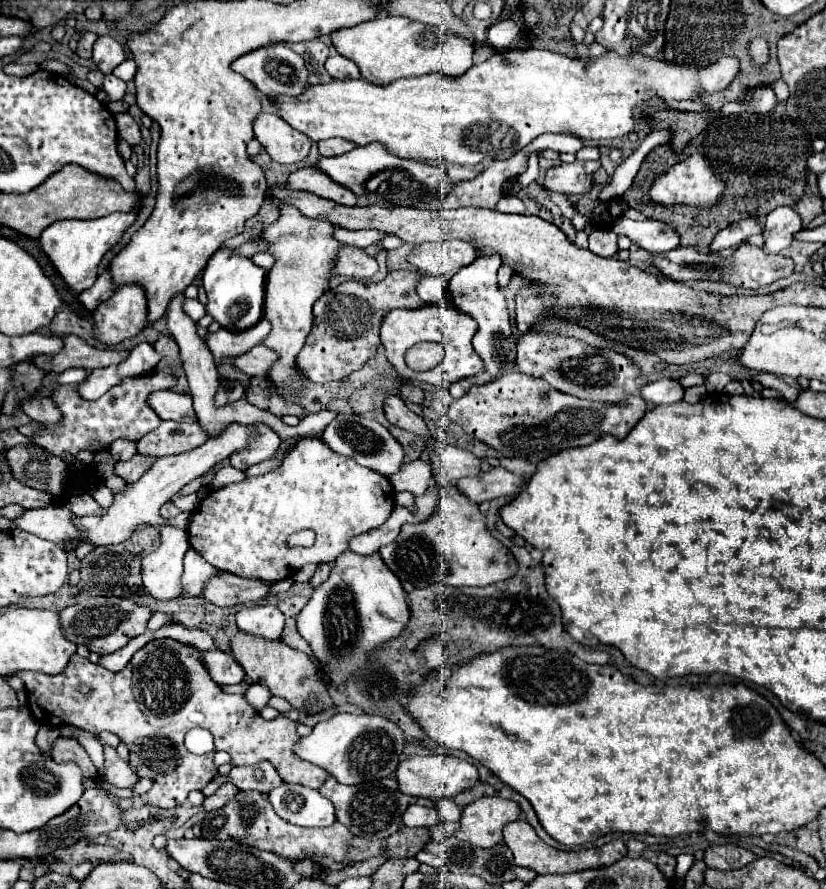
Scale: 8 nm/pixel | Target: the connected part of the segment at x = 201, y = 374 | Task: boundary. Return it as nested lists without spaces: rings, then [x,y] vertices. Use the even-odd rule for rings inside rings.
[[[178,294],[172,298],[172,302],[168,304],[168,310],[166,310],[166,324],[168,324],[168,330],[172,334],[172,338],[176,340],[176,344],[180,346],[180,366],[188,378],[188,386],[190,386],[190,394],[194,398],[194,410],[196,410],[196,416],[200,416],[200,422],[202,426],[206,426],[206,430],[210,430],[210,436],[214,434],[220,434],[230,422],[242,422],[242,424],[254,424],[254,422],[264,422],[266,426],[272,426],[272,430],[276,434],[280,434],[282,440],[292,440],[292,438],[298,438],[298,436],[308,436],[308,434],[322,434],[324,426],[336,416],[336,412],[330,412],[330,410],[322,410],[322,412],[316,412],[316,414],[310,414],[306,416],[298,426],[286,426],[278,416],[266,412],[266,410],[260,410],[256,406],[252,406],[250,402],[247,402],[245,396],[237,400],[236,404],[226,404],[222,408],[216,408],[214,406],[214,394],[218,390],[218,370],[216,370],[216,364],[214,364],[214,356],[212,352],[208,350],[206,342],[198,336],[196,332],[196,322],[186,316],[184,308],[184,294]]]

